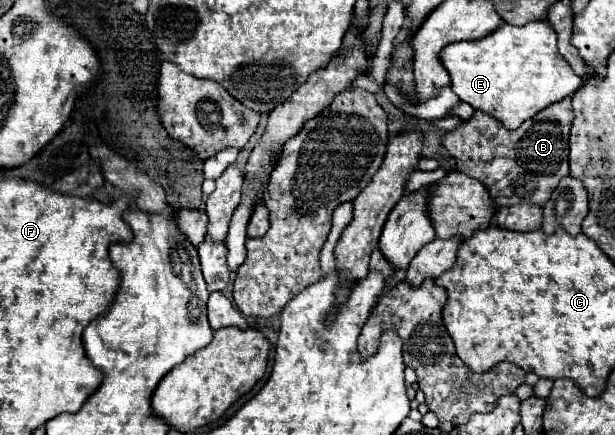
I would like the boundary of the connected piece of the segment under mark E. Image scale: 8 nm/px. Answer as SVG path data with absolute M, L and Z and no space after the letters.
M546 20L528 22L526 26L502 24L480 40L448 44L440 60L450 74L454 94L476 110L498 118L510 130L582 86L582 78L560 56L556 32Z

